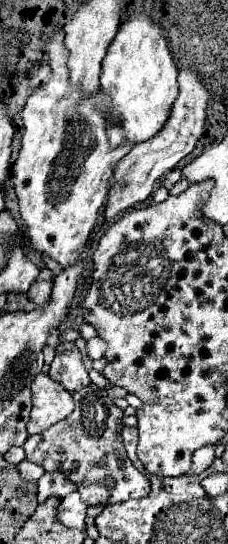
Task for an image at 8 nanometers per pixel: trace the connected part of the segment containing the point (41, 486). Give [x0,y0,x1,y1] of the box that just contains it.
[36,472,76,504]

